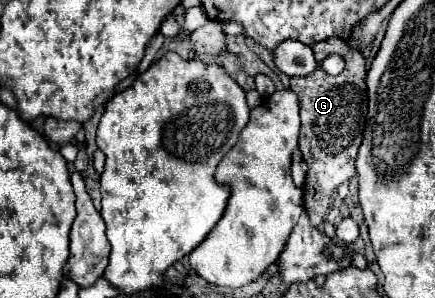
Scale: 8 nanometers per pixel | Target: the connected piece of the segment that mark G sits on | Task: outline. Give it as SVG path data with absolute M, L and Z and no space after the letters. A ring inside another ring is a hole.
M331 38L331 40L323 40L311 46L315 52L315 60L317 60L317 68L315 72L307 74L307 76L295 76L291 78L291 90L299 96L299 106L301 106L301 134L299 134L299 150L303 154L303 160L309 164L309 172L305 178L305 186L303 186L303 194L305 194L305 208L307 214L311 216L311 224L319 226L331 206L331 196L327 196L331 190L335 190L339 184L347 182L349 178L355 176L355 156L357 150L361 146L361 130L365 126L365 116L367 116L367 86L365 86L365 76L367 76L367 66L365 66L365 58L361 54L361 50L353 50L349 48L343 40L339 38ZM329 54L339 54L345 60L345 70L339 76L329 76L323 68L321 62L329 56Z

